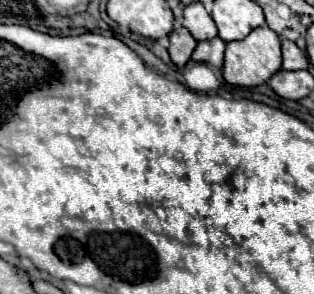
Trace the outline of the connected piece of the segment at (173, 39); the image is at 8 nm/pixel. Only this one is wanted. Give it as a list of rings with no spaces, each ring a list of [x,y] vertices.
[[[179,26],[179,28],[175,28],[175,30],[171,32],[169,42],[171,42],[169,54],[171,54],[173,64],[175,64],[177,68],[183,68],[183,66],[191,60],[191,54],[193,54],[193,50],[195,50],[195,46],[197,46],[197,40],[191,36],[191,32],[189,32],[187,28]]]

